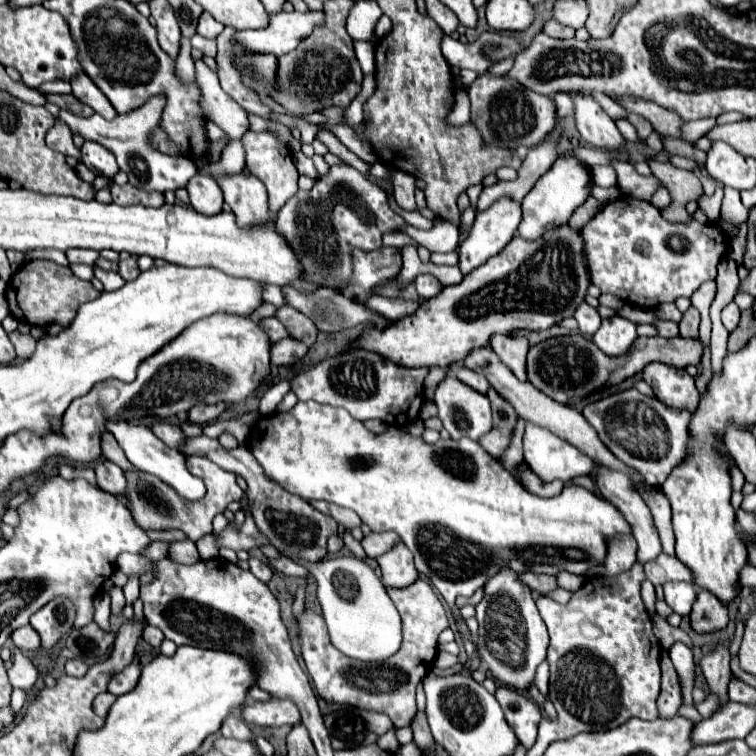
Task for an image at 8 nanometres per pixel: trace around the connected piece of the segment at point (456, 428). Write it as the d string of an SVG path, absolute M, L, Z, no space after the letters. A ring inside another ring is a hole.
M446 377L434 395L434 401L438 405L438 417L444 423L444 429L450 433L454 441L460 441L462 437L468 437L472 441L478 441L482 435L486 435L492 429L492 411L490 411L490 401L486 395L466 387L458 379Z

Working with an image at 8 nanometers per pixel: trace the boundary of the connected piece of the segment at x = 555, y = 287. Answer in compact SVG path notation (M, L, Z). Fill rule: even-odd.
M568 223L556 229L546 231L538 241L528 241L522 237L514 237L504 251L500 251L494 259L488 259L482 267L472 271L462 279L462 283L444 287L436 297L426 299L422 307L412 317L404 317L394 321L386 331L378 331L370 327L362 333L358 341L350 345L350 349L366 349L378 351L386 359L394 363L402 363L406 367L448 367L456 361L462 361L474 349L486 347L492 335L512 335L518 329L542 331L550 329L566 317L572 317L576 307L584 301L590 285L590 275L586 267L584 239L580 231L574 231Z

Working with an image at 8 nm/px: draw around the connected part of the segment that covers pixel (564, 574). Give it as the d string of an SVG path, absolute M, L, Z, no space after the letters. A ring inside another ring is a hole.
M560 571L560 573L556 573L556 583L558 583L558 587L574 593L574 591L578 591L578 587L582 587L582 577L568 573L568 571Z

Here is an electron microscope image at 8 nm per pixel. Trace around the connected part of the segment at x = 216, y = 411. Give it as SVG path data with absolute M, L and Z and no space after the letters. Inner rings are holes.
M224 403L220 405L214 405L214 407L204 407L204 405L196 405L188 411L188 421L190 423L196 423L196 425L206 425L214 419L218 419L222 415L222 411L226 409Z

